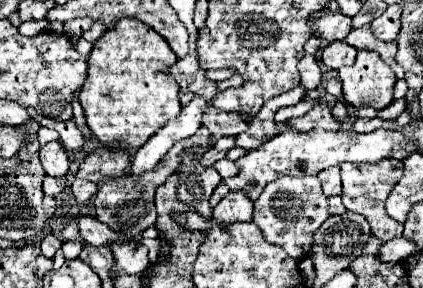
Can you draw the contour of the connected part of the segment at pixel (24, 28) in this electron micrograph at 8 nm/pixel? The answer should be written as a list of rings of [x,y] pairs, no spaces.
[[[46,19],[40,21],[23,22],[19,25],[18,30],[24,36],[37,36],[49,29],[49,22]]]

